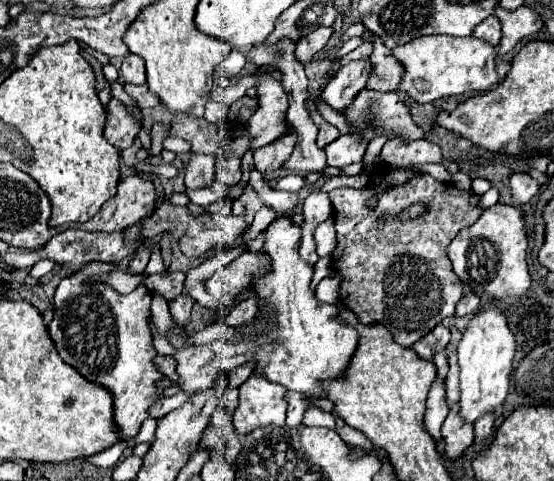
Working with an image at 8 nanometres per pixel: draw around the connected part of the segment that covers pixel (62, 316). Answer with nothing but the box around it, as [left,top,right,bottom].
[49,262,163,442]

